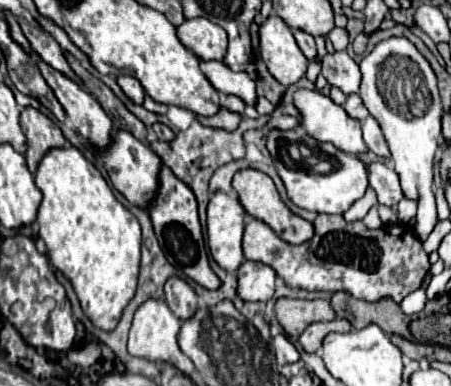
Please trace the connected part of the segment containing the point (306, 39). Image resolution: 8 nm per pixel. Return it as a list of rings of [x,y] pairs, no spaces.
[[[295,29],[293,35],[295,35],[297,45],[299,45],[299,49],[303,51],[303,55],[305,55],[309,61],[317,61],[319,55],[317,55],[317,49],[315,49],[315,39],[313,39],[309,33],[299,31],[299,29]]]

